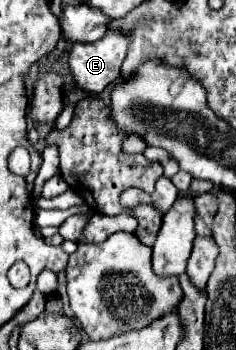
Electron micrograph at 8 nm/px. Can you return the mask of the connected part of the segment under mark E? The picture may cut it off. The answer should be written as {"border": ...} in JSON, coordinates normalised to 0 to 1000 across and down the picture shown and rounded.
{"border":[[[453,91],[411,126],[318,126],[292,149],[292,206],[309,240],[377,269],[419,269],[513,217],[513,183],[538,160],[547,103]]]}

